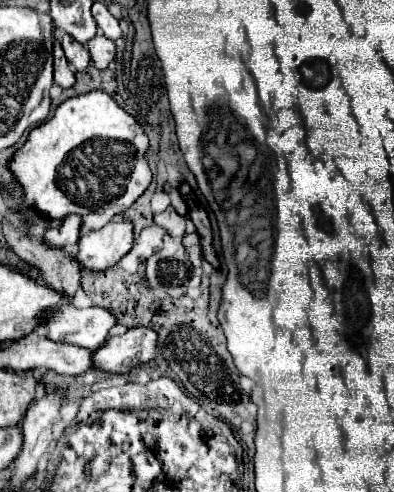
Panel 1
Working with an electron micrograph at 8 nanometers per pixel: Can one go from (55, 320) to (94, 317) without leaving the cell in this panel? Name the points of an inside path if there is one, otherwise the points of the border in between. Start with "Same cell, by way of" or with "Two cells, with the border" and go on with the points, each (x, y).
Same cell, by way of (76, 315)

